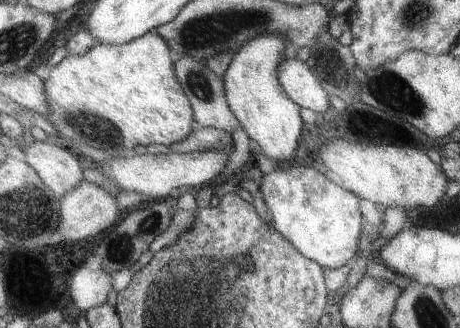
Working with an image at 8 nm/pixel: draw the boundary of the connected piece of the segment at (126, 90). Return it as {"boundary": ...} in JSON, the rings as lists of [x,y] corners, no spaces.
{"boundary":[[[145,33],[121,47],[115,45],[95,45],[89,53],[79,57],[65,57],[57,67],[51,69],[47,83],[47,95],[51,103],[51,113],[47,115],[59,129],[59,133],[71,141],[79,141],[103,151],[131,149],[135,145],[173,145],[183,141],[195,127],[193,109],[185,97],[171,63],[169,43],[155,33]]]}

